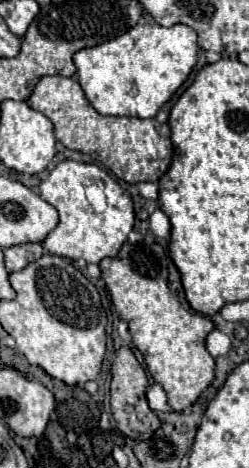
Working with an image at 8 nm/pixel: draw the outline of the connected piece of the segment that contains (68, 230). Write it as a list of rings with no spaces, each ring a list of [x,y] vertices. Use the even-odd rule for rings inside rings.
[[[72,159],[60,161],[44,181],[38,185],[38,195],[48,201],[60,215],[58,225],[46,235],[42,247],[52,255],[68,257],[68,259],[84,259],[86,263],[100,263],[104,257],[118,255],[122,243],[134,227],[134,205],[126,189],[118,185],[114,177],[110,177],[104,169],[94,163],[78,163]],[[92,181],[102,181],[108,207],[102,213],[96,213],[86,199],[86,187]]]

